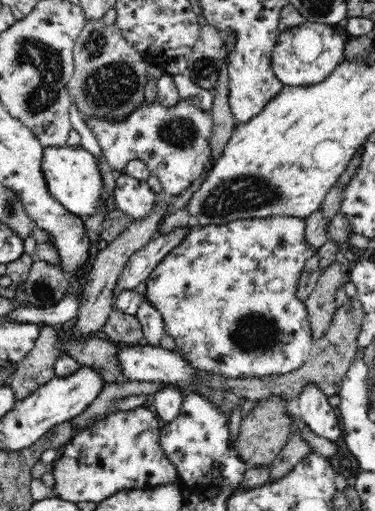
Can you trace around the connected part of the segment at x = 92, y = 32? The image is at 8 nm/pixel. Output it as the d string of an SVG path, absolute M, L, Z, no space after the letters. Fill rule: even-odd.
M101 18L86 20L77 37L73 58L74 73L68 89L83 120L125 121L143 105L149 64L130 42L122 38L116 24L107 25Z

